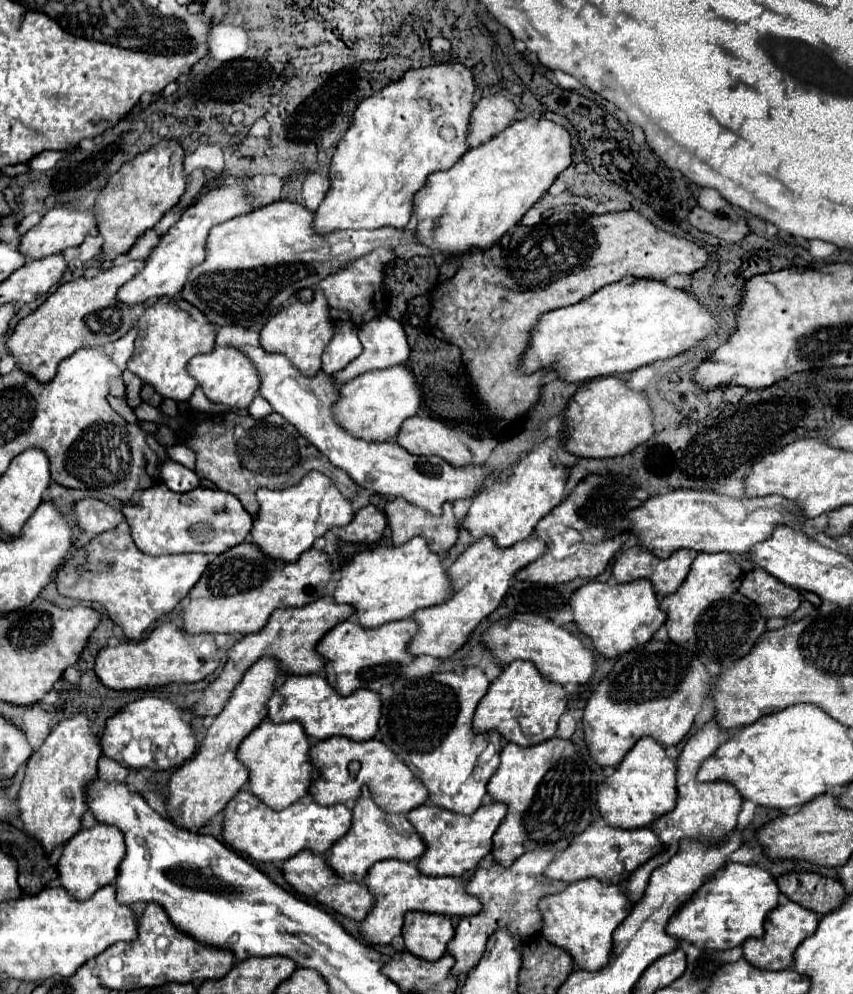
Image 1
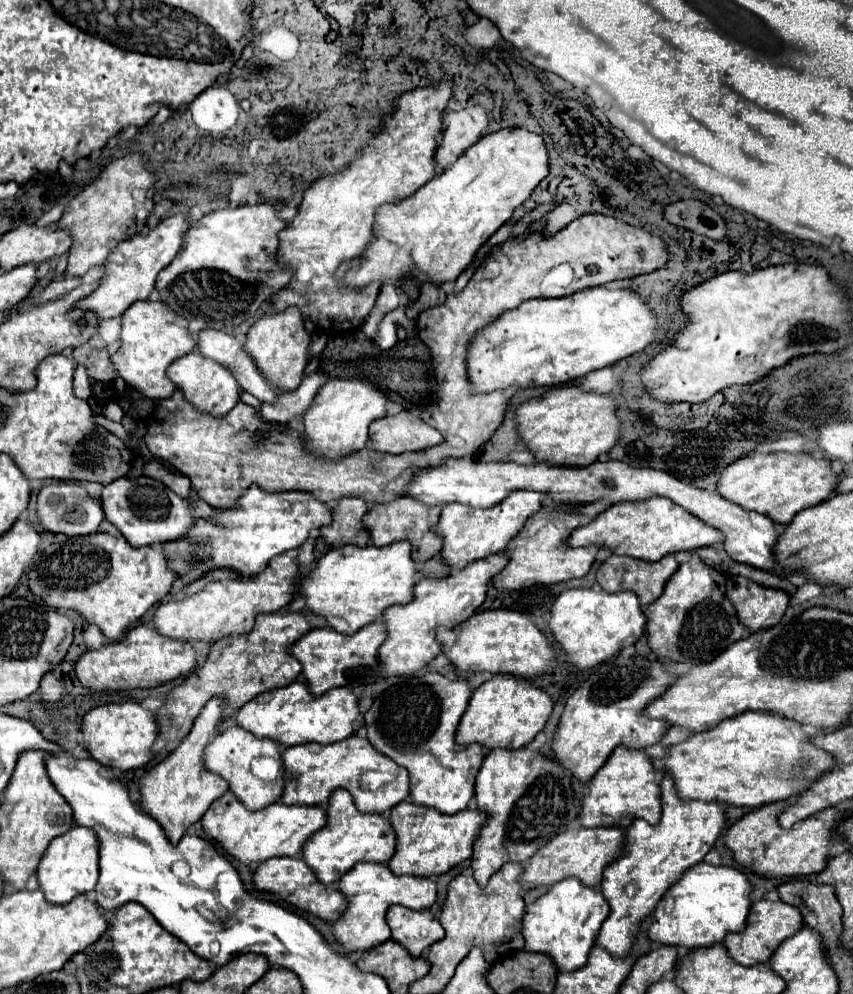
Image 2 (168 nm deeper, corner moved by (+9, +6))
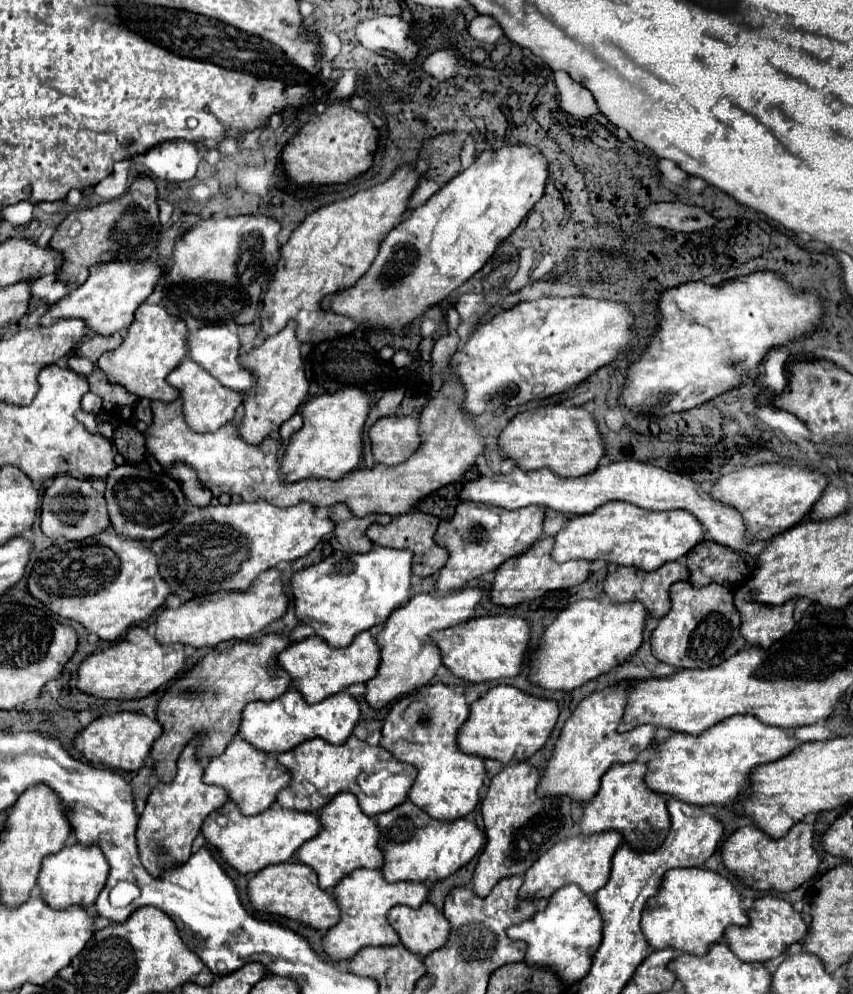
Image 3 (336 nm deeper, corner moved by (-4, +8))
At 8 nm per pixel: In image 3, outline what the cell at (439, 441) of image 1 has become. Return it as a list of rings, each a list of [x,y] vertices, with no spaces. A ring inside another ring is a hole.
[[[389,416],[369,428],[371,450],[381,464],[401,464],[421,444],[419,420],[415,416]]]

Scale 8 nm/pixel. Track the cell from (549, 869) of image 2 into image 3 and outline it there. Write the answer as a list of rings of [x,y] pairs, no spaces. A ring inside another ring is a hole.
[[[607,830],[607,832],[597,832],[591,836],[571,836],[555,846],[551,846],[551,850],[547,850],[527,872],[523,878],[523,886],[519,890],[521,898],[549,898],[555,890],[559,890],[565,884],[579,884],[581,890],[585,890],[587,894],[597,892],[599,888],[605,886],[605,882],[609,880],[609,870],[611,870],[611,860],[615,850],[621,846],[623,836],[621,832],[615,830]]]

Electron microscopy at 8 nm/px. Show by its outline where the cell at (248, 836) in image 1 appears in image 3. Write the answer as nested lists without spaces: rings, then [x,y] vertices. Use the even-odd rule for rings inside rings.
[[[227,802],[225,806],[207,816],[201,832],[207,842],[215,846],[233,868],[237,868],[241,874],[251,874],[271,864],[291,862],[297,850],[307,840],[317,836],[321,828],[321,818],[315,812],[297,812],[285,810],[281,806],[271,806],[261,814],[245,816],[235,802]]]

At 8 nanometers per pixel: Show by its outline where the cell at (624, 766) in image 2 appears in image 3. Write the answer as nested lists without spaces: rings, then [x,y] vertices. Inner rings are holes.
[[[641,762],[611,766],[601,780],[599,792],[585,804],[583,818],[579,822],[581,834],[619,830],[625,842],[629,842],[633,848],[639,848],[639,850],[657,848],[667,836],[671,822],[669,822],[665,796],[651,790],[645,784],[645,772],[647,772],[647,764],[641,764]]]

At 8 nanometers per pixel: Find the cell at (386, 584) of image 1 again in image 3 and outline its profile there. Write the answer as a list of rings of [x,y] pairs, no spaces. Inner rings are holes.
[[[373,546],[367,554],[335,552],[329,558],[299,570],[293,580],[295,614],[301,622],[313,626],[315,634],[331,646],[343,648],[351,640],[377,624],[385,624],[391,610],[409,602],[411,588],[411,550],[395,550]]]

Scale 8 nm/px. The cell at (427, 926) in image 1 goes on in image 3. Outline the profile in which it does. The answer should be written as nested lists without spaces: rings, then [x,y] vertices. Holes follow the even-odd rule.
[[[425,902],[417,910],[409,906],[395,906],[387,914],[387,920],[399,932],[401,944],[419,956],[427,956],[441,948],[451,932],[451,924],[431,902]]]

